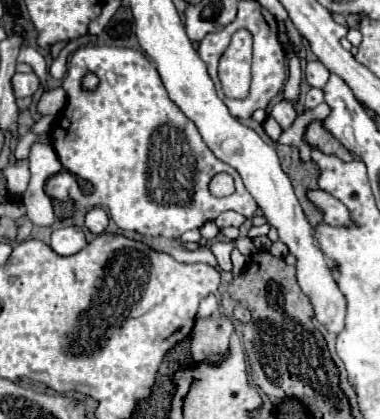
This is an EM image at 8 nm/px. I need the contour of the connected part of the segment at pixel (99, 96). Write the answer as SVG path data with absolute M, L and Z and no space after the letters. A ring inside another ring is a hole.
M81 47L81 49L77 49L77 51L73 53L73 59L71 59L71 63L69 63L67 75L63 77L61 87L67 91L67 103L65 103L65 107L57 113L57 117L55 117L55 121L53 121L51 129L49 129L49 139L51 139L51 145L53 145L57 157L59 157L61 165L63 165L63 171L69 171L71 175L75 175L75 177L77 177L77 183L78 178L80 178L93 185L93 193L86 194L81 189L81 193L79 193L75 199L70 199L75 203L77 209L91 209L93 207L105 207L105 205L107 205L107 209L111 209L111 219L115 221L115 225L117 225L119 229L127 229L127 225L131 225L131 231L135 231L135 233L151 235L151 237L161 235L161 237L167 237L167 239L177 239L177 237L181 237L181 235L183 235L185 231L189 231L189 229L199 229L203 223L213 221L219 213L229 211L229 209L241 213L241 215L247 217L247 219L255 213L257 203L253 201L253 197L251 197L249 191L245 189L245 185L243 185L239 173L235 173L235 169L229 167L227 163L219 161L219 159L213 155L213 151L203 143L203 139L201 139L197 127L193 125L193 121L189 121L189 119L179 111L179 107L169 99L169 95L167 95L167 91L165 91L165 87L163 87L163 83L161 83L161 79L159 79L159 73L157 73L155 65L153 65L141 51L133 51L133 49L125 49L125 47ZM85 71L93 71L93 73L99 77L97 93L81 91L81 85L79 85L79 83L81 83L81 77L83 77ZM217 171L225 171L225 173L229 173L229 175L235 179L237 191L235 191L233 195L225 197L225 199L213 197L213 195L209 193L209 189L207 189L211 177L213 177Z

